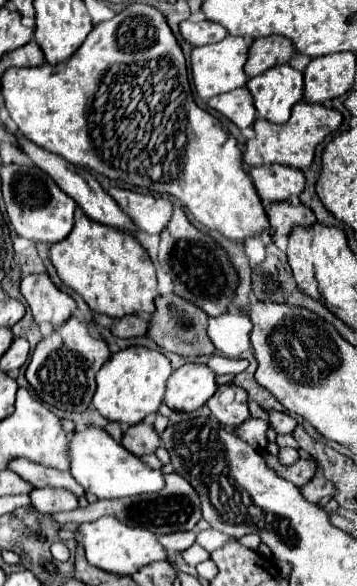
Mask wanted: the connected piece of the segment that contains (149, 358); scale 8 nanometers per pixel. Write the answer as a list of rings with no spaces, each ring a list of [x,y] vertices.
[[[127,347],[109,357],[109,361],[99,369],[95,381],[97,391],[93,395],[95,409],[109,421],[117,421],[123,427],[141,423],[147,415],[157,413],[165,395],[165,381],[173,373],[169,359],[155,349],[147,347]]]

